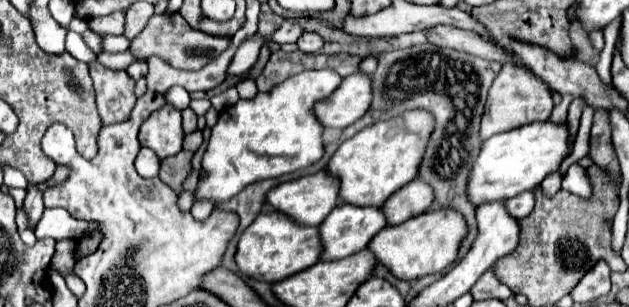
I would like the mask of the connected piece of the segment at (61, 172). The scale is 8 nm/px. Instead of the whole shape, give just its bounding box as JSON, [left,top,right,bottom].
[36,165,70,192]

